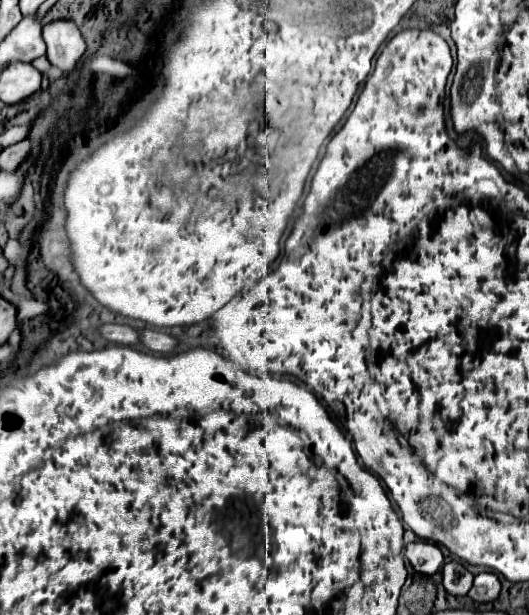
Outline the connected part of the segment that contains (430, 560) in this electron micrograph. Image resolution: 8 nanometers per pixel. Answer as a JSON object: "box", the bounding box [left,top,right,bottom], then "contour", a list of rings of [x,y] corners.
{"box":[406,541,444,575],"contour":[[[414,541],[406,545],[406,557],[414,571],[424,573],[424,575],[434,575],[440,571],[444,563],[444,555],[438,545],[428,543],[428,541]]]}

